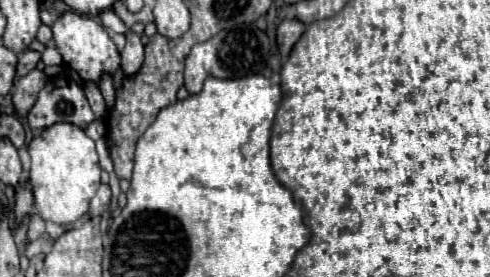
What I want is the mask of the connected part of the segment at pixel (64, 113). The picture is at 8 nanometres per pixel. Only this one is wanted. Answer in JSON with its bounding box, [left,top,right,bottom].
[27,80,95,130]

